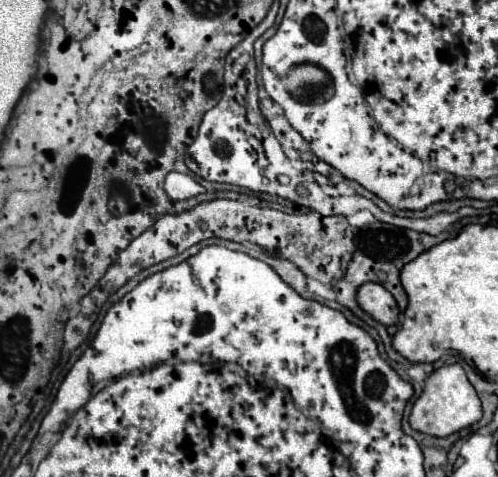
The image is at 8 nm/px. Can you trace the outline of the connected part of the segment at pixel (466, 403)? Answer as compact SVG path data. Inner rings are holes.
M446 364L432 372L424 384L420 398L414 402L410 412L410 426L430 436L450 436L462 428L472 426L482 418L482 406L476 390L466 378L460 364Z

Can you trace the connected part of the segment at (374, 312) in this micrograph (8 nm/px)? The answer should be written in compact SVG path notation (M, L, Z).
M366 282L356 292L356 300L358 300L360 308L366 314L370 314L374 320L378 320L386 326L396 324L400 310L396 306L396 300L392 298L392 294L384 286L380 286L376 282Z

